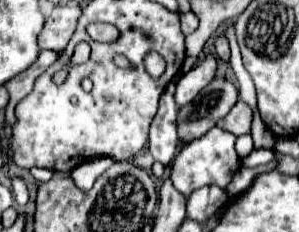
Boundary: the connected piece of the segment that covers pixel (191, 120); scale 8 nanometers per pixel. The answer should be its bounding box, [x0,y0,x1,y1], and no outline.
[178,76,238,142]

